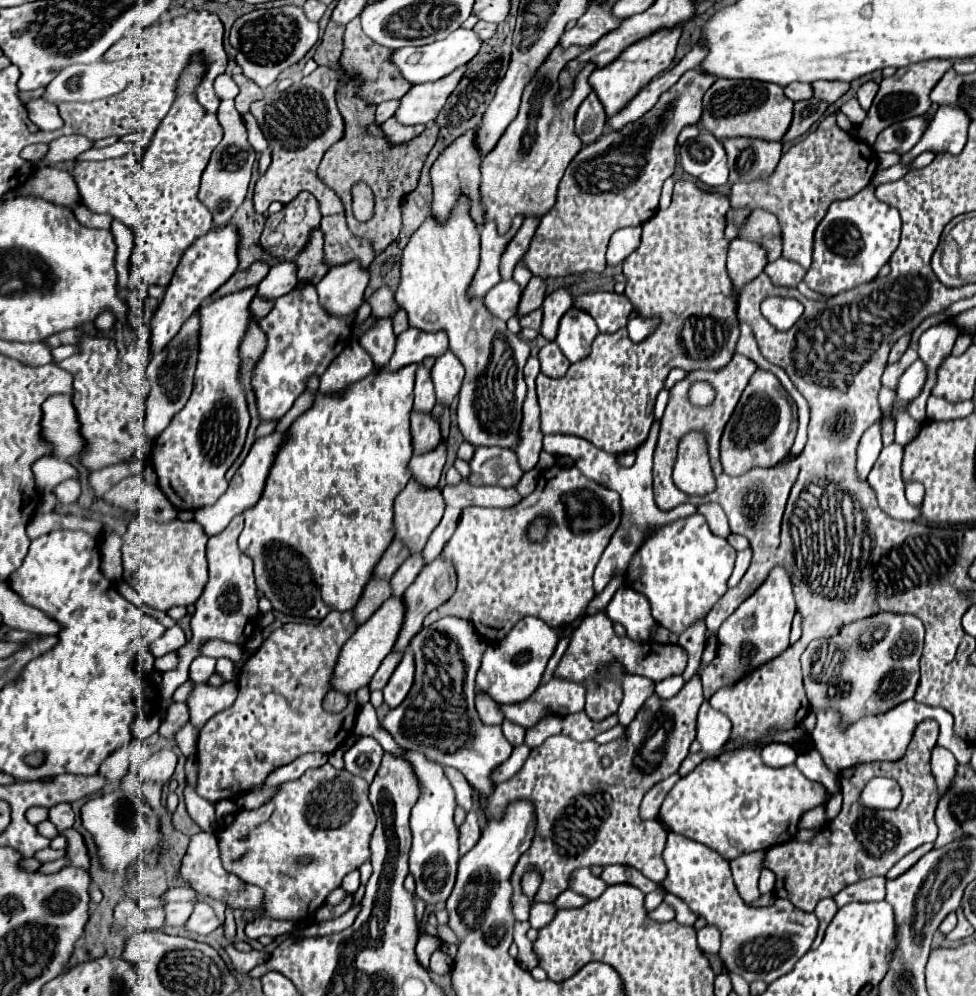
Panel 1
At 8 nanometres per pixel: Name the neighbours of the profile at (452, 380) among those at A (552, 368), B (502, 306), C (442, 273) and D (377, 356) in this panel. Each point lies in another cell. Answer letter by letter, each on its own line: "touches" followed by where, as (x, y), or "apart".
A: apart
B: apart
C: touches (462, 365)
D: apart

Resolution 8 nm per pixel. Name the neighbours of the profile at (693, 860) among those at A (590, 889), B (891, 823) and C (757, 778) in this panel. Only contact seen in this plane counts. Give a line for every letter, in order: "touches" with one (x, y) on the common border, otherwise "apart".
A: apart
B: touches (793, 904)
C: touches (700, 843)

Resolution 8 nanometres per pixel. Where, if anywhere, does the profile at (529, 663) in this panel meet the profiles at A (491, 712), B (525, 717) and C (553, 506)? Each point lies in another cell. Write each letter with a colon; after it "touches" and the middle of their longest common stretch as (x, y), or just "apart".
A: touches (489, 696)
B: touches (522, 700)
C: touches (520, 620)

